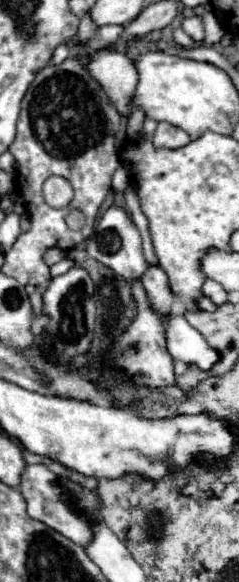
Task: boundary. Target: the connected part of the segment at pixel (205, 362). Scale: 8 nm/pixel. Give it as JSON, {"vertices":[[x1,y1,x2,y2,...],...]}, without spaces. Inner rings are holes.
{"vertices":[[181,315,169,317,169,321,165,321,165,331,169,353,175,361,195,365,201,371,213,369,219,361,219,353,211,349,205,337,201,337,201,333,197,333,197,329,193,329]]}

